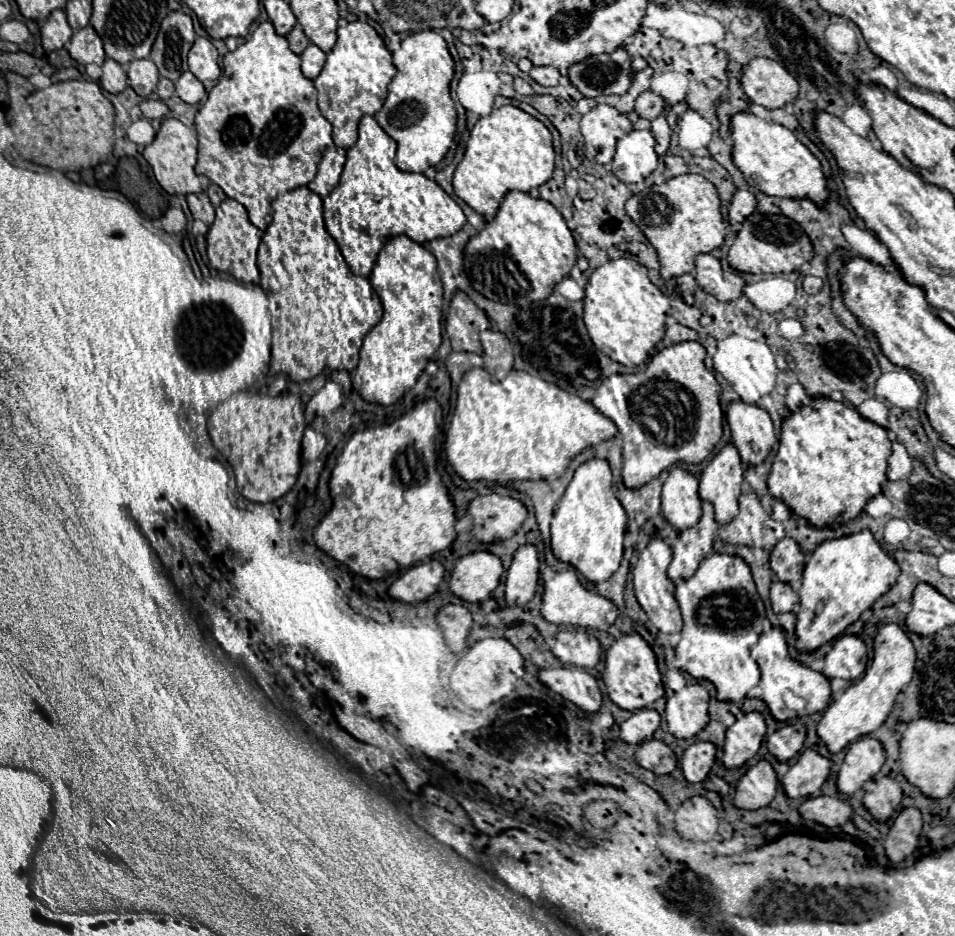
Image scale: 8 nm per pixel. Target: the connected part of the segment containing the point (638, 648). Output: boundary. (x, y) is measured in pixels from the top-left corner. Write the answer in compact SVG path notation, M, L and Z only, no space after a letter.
M636 632L622 636L608 648L606 672L602 678L604 678L610 700L624 710L646 708L664 696L664 684L662 684L662 674L656 664L656 654L650 648L650 644Z

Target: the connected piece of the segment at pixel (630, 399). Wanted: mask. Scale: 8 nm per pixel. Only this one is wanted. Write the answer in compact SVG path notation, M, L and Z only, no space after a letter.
M680 342L662 348L654 354L644 372L638 374L612 374L596 390L592 404L600 414L610 418L622 434L622 480L626 488L640 488L658 478L666 468L676 462L698 464L716 446L722 436L722 408L720 384L704 366L706 350L698 342Z

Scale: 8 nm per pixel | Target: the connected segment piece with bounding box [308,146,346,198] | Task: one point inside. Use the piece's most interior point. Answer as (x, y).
(330, 167)

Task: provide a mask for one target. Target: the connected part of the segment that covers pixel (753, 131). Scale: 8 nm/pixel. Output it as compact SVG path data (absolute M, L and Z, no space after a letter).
M750 112L736 114L732 118L732 138L734 138L734 164L742 170L746 182L752 188L762 190L774 198L790 200L810 200L818 208L830 198L828 182L820 160L784 126L768 124Z

